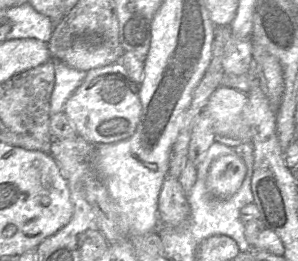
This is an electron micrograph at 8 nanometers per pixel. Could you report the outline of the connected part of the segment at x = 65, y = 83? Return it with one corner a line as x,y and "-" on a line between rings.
52,57
55,67
55,84
50,99
50,114
64,110
64,106
73,92
82,84
87,72
72,68

